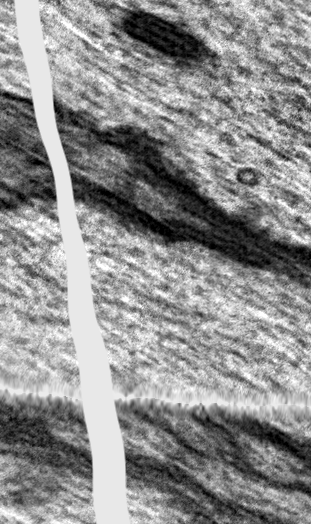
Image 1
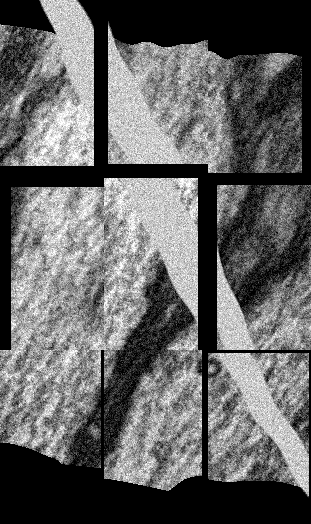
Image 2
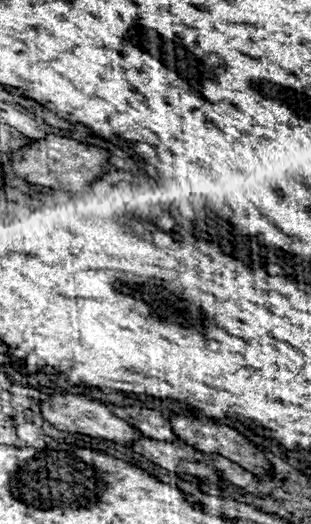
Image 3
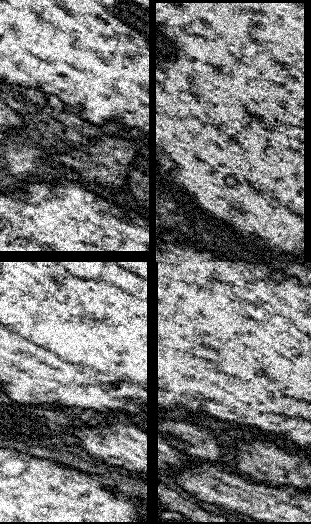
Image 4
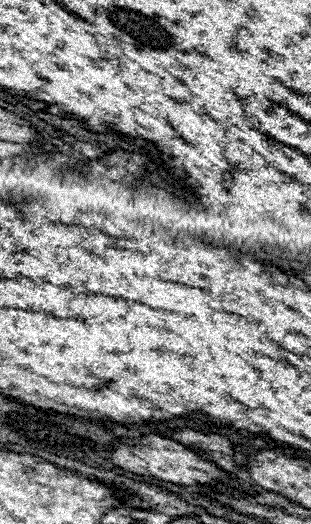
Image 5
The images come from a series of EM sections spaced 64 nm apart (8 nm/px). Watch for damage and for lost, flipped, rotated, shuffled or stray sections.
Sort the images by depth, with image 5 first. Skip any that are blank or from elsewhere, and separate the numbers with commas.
5, 4, 1, 2, 3

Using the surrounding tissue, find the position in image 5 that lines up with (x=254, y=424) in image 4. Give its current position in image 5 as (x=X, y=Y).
(x=260, y=429)

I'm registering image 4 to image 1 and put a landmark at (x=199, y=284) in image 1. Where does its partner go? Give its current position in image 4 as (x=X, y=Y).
(x=201, y=282)

